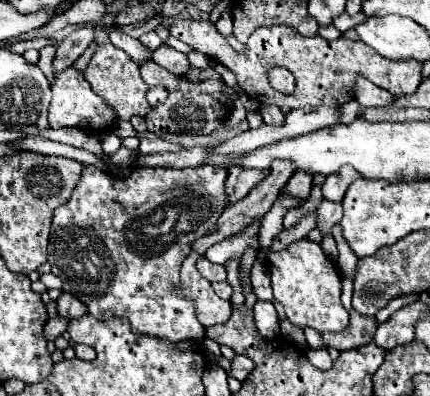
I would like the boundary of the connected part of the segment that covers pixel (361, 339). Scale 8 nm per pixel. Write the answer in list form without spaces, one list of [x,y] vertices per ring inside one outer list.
[[[352,309],[348,329],[338,331],[338,333],[320,333],[320,337],[328,349],[334,347],[338,351],[348,351],[352,347],[360,347],[360,345],[366,345],[368,341],[372,341],[376,327],[378,327],[376,317],[366,317]]]

